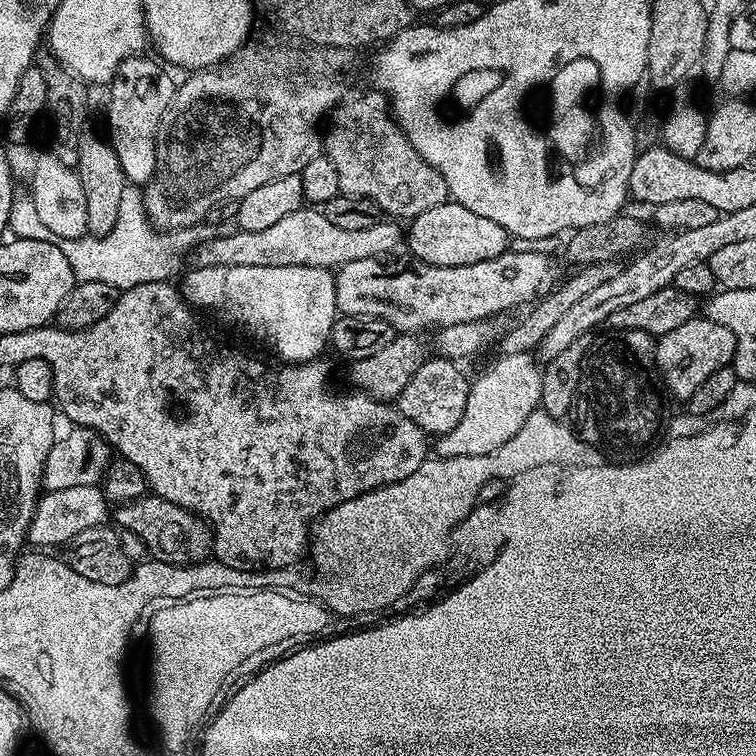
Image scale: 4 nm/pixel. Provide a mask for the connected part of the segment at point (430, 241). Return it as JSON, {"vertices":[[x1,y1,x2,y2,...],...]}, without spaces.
{"vertices":[[449,202,442,206,434,206,434,210,426,210,426,214,411,217,409,228,406,228,406,248,413,252,415,259,421,264,434,266,470,266,474,262,486,262,490,258,498,258,498,254,509,251,510,237,508,231,498,222,490,222,490,218,482,218,482,214,474,214,474,210,466,210,466,206]]}

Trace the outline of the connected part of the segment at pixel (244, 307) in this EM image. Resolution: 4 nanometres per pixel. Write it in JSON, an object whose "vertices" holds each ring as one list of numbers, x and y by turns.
{"vertices":[[214,266,185,271,182,291,185,300,201,313,213,312,228,324,245,328,265,340,281,361,305,364,329,347,338,315,336,277,318,266]]}

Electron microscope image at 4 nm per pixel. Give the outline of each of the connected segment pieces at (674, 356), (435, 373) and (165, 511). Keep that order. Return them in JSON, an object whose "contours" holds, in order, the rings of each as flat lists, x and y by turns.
{"contours":[[[706,318,682,322,678,330,670,330,670,334,656,340,656,372,663,387,669,393,672,391,680,402,688,401,694,394,694,390,698,390,698,386,702,386,702,382,706,382,710,374,714,374,714,370,729,367,735,359,734,334,730,334,726,326,718,326,718,322,710,322]],[[429,358,425,364,406,382,406,390,402,390,394,403,410,422,414,422,425,434,440,437,454,430,462,419,466,408,469,377,464,377,461,365,455,360]],[[155,494,139,496,115,509,117,520,123,531,133,532,148,548,148,556,167,564,198,564,213,555,211,527,195,512,186,510]]]}

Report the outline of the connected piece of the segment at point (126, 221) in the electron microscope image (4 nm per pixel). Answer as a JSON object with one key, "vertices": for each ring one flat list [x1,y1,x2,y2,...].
{"vertices":[[125,183,122,190,122,208,118,214,118,222,114,230,110,230,110,234,105,236,89,234,80,239,58,238,58,234,51,232,39,221,38,208,31,195,26,192,17,193,13,197,8,225,15,239,50,242,51,245,58,246,67,255,78,282,105,282,119,290,142,286,146,282,171,281,172,275,181,271,179,252,191,253,202,244,208,244,217,238,230,238,230,234,238,231,236,222,226,222,217,228,201,222,192,228,179,228,176,232,159,231,152,227,144,212,141,189,130,183]]}

